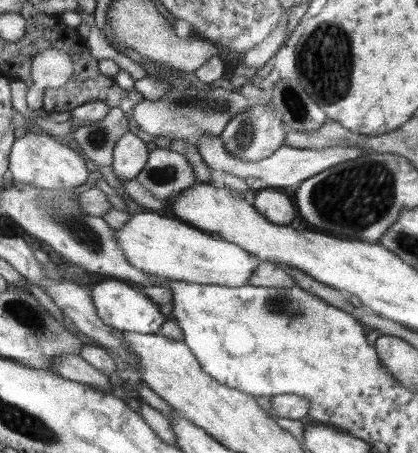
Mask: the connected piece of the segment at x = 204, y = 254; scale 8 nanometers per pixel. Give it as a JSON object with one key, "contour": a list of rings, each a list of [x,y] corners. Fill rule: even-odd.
{"contour":[[[139,212],[130,215],[125,224],[114,232],[116,244],[133,268],[141,270],[143,274],[167,280],[239,287],[247,284],[247,279],[257,267],[255,259],[238,245],[161,212]]]}

